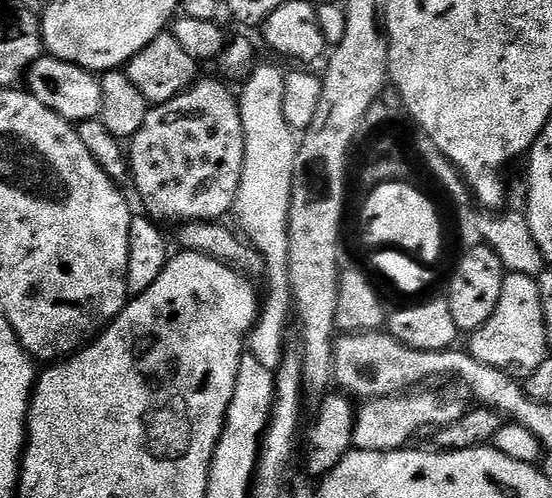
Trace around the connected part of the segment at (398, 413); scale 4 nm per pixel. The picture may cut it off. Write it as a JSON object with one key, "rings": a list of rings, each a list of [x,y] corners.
{"rings":[[[414,388],[403,394],[392,394],[386,398],[371,398],[362,401],[356,407],[357,419],[353,425],[353,445],[356,449],[366,450],[367,452],[383,452],[384,450],[399,450],[410,445],[413,434],[420,430],[432,431],[434,428],[440,428],[447,424],[453,424],[463,416],[467,409],[467,394],[464,389],[458,390],[425,390],[429,388]]]}

